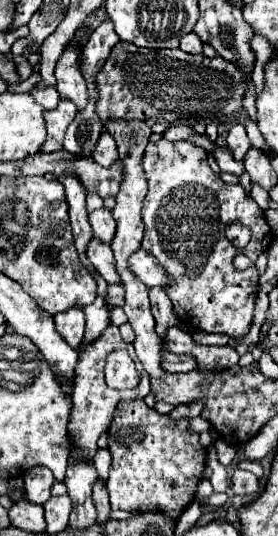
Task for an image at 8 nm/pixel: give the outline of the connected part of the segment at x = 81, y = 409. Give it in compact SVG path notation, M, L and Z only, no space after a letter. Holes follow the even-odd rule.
M110 325L98 339L94 339L84 351L80 351L78 363L76 363L76 375L74 375L74 393L72 393L72 411L70 411L70 421L68 421L68 429L74 437L74 453L82 455L86 459L92 459L94 453L98 451L96 441L102 433L108 431L108 425L114 417L114 409L118 405L118 401L122 399L144 399L151 391L150 376L143 370L143 366L138 360L132 344L122 341L118 327ZM116 349L125 349L136 364L136 368L140 371L141 381L139 385L130 390L110 389L104 381L104 365L106 365L106 357L108 353L116 351Z

